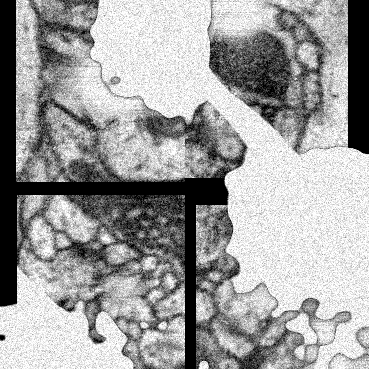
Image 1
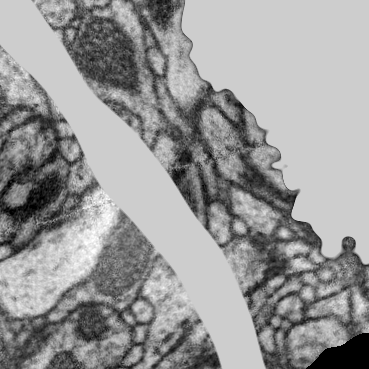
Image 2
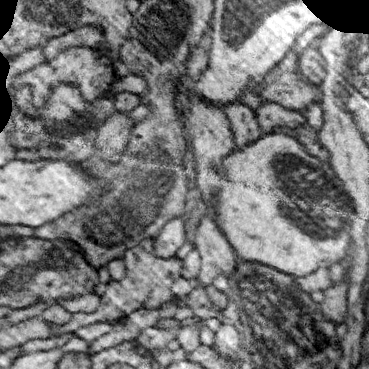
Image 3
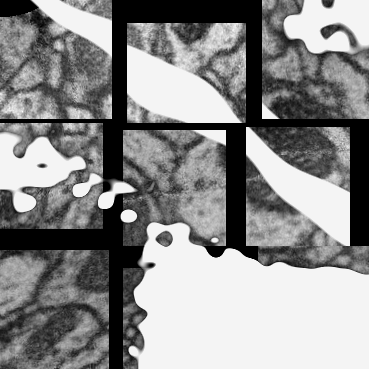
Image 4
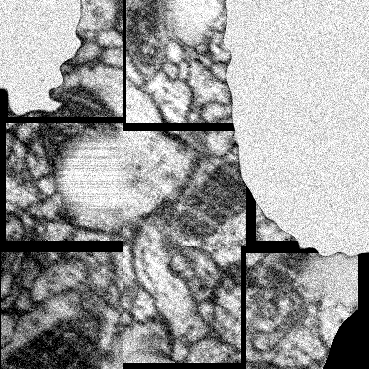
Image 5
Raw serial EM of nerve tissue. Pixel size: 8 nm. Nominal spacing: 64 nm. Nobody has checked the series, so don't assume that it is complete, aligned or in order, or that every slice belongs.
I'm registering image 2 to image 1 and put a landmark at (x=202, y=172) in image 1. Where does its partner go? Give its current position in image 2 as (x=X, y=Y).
(x=38, y=169)

